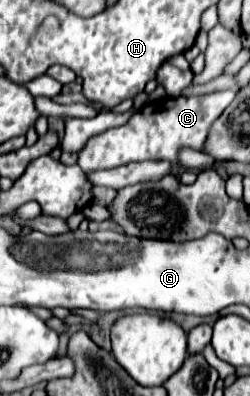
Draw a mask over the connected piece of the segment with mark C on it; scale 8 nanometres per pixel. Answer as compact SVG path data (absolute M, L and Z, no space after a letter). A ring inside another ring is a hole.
M215 91L199 97L167 97L161 101L151 101L143 109L139 109L129 123L121 127L107 129L105 133L99 133L97 137L89 139L89 145L79 151L77 165L83 171L93 169L113 169L119 165L125 165L129 161L145 161L145 159L165 159L173 163L173 173L179 171L179 159L177 151L179 147L191 147L201 149L207 131L211 123L223 113L223 109L233 101L233 91Z

